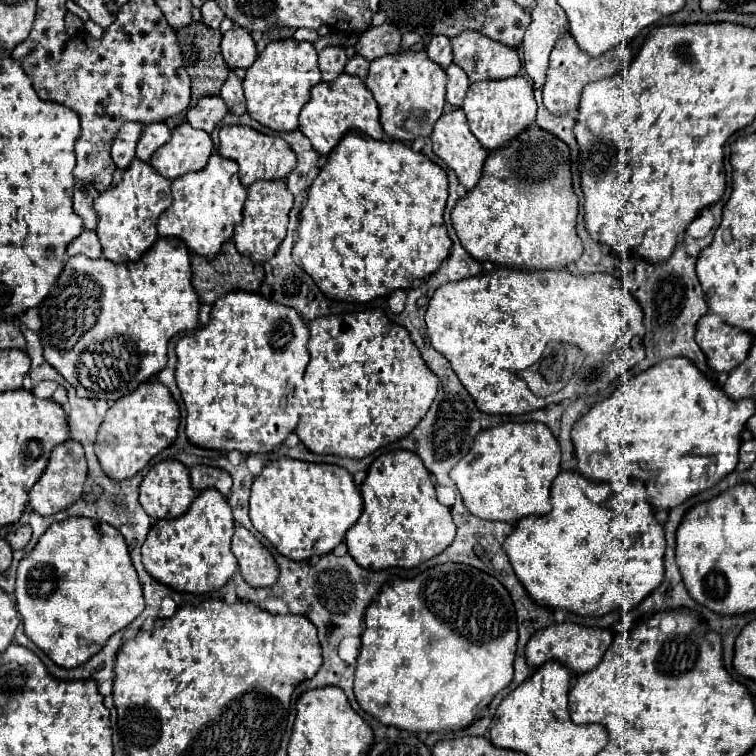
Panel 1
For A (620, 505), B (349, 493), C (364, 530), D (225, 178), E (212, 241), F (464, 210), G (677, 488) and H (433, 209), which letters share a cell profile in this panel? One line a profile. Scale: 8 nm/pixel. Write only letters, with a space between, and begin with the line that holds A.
A
B
C
D E
F
G
H

